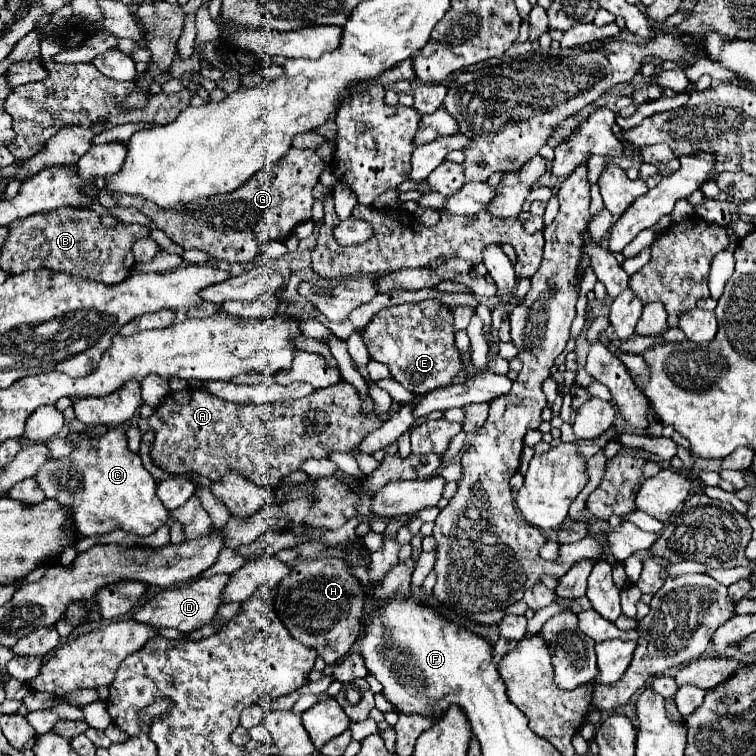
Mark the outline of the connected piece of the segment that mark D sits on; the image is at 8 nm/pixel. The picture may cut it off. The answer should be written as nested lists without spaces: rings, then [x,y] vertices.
[[[212,575],[212,577],[198,577],[190,583],[182,583],[176,589],[164,589],[150,597],[138,611],[132,613],[132,619],[138,623],[152,625],[156,629],[160,627],[172,627],[178,629],[180,633],[190,633],[194,629],[200,629],[202,625],[210,623],[218,607],[222,605],[222,591],[228,583],[228,575]]]

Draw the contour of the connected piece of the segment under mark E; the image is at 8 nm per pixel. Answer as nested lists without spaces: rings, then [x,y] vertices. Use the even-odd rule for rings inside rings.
[[[436,299],[380,309],[362,329],[362,337],[370,357],[384,363],[392,379],[414,395],[450,385],[460,369],[460,351],[454,343],[454,315],[448,307],[446,311],[438,311]]]

